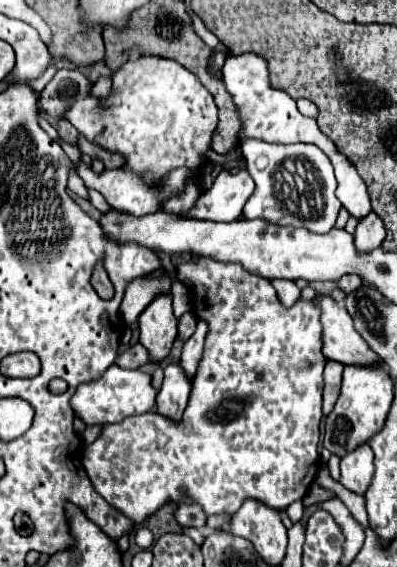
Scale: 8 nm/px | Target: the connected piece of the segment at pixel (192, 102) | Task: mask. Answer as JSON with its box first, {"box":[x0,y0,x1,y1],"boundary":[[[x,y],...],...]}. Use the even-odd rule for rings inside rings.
{"box":[64,56,218,214],"boundary":[[[142,56],[122,64],[122,70],[112,74],[112,90],[106,98],[88,96],[78,100],[64,116],[92,144],[124,156],[124,170],[142,176],[148,186],[162,188],[166,178],[176,168],[188,168],[192,178],[184,190],[170,196],[162,210],[184,214],[204,194],[204,180],[198,170],[206,164],[210,140],[218,126],[218,106],[204,84],[182,64],[162,56]]]}

